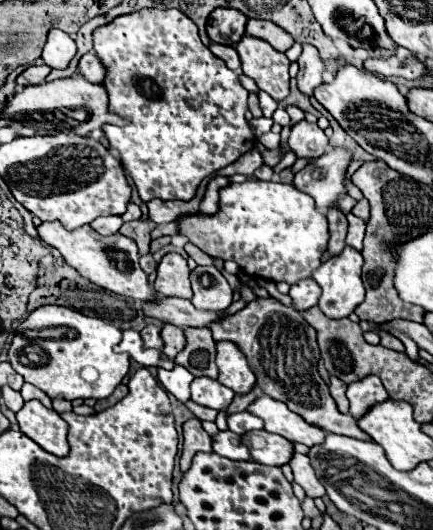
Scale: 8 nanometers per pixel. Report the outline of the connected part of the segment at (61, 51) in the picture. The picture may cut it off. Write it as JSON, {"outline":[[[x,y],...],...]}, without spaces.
{"outline":[[[52,29],[48,33],[46,47],[42,51],[42,59],[52,69],[66,69],[76,55],[76,43],[70,35],[60,29]]]}

